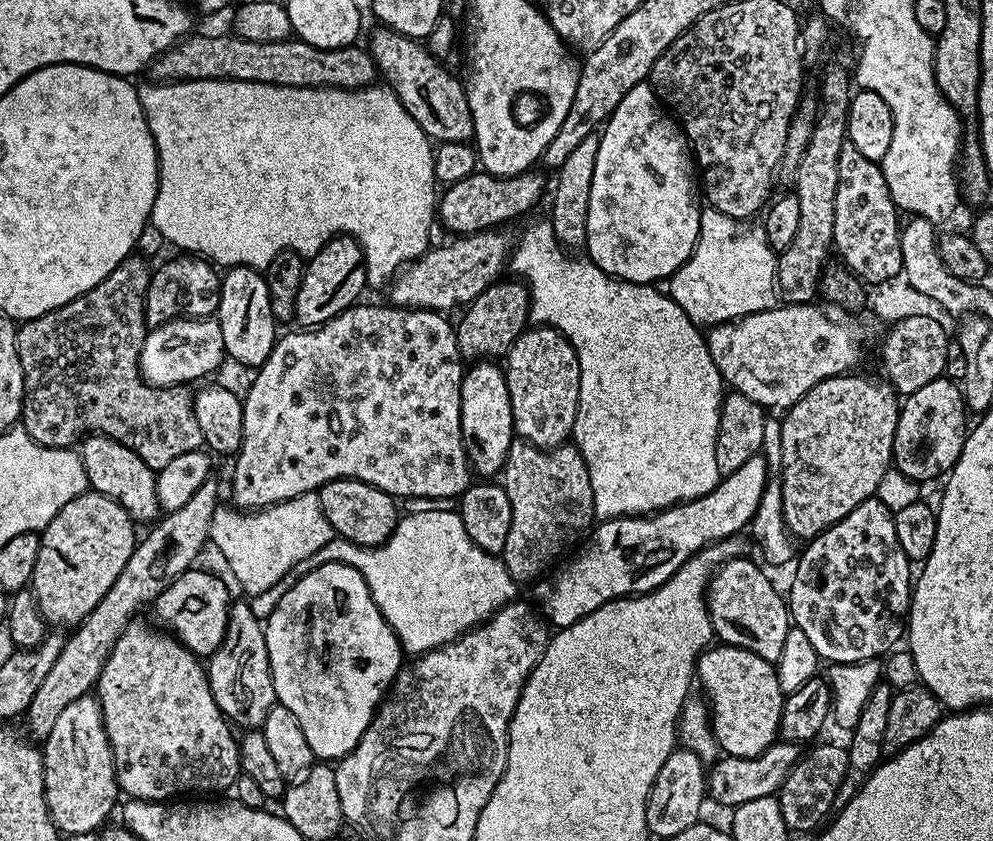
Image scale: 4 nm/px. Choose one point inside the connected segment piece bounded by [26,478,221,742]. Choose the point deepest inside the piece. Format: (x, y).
(168, 550)

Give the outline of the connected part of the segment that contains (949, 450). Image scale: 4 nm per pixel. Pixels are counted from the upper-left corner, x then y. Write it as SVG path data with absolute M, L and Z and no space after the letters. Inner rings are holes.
M947 378L926 382L900 405L900 417L894 434L892 458L895 468L917 482L936 480L951 472L964 445L964 393L959 383Z

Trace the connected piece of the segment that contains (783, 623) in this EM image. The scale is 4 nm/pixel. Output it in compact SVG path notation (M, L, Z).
M728 558L716 572L712 581L707 581L706 599L712 619L712 631L723 643L745 648L758 658L775 662L782 658L782 646L790 627L790 617L785 597L772 585L765 569L752 560Z

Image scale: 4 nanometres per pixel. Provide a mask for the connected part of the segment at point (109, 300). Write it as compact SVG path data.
M133 254L127 260L121 262L110 275L98 286L91 288L86 294L74 298L66 306L55 308L53 312L42 314L33 320L23 321L16 329L16 345L18 346L18 358L22 362L22 374L24 375L24 410L22 413L22 426L38 442L47 448L72 448L79 445L82 440L82 433L99 434L109 436L112 440L117 440L122 446L134 450L142 462L146 462L153 470L159 470L173 461L180 454L187 451L199 449L204 444L202 438L202 426L198 426L198 418L194 414L194 396L187 387L177 386L175 388L153 388L146 384L140 376L140 351L144 345L144 337L150 331L150 325L144 318L144 299L148 289L148 278L150 267L144 260L139 260L139 255Z

